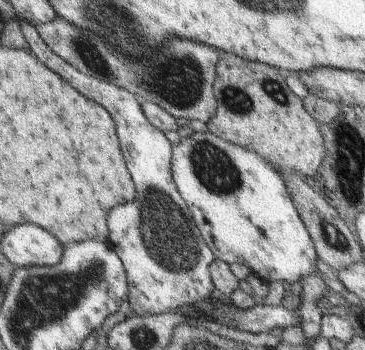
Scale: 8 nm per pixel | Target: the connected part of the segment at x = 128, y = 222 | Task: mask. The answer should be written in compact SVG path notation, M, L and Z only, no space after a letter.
M20 19L18 22L28 45L32 46L44 64L50 64L54 72L66 76L66 80L70 80L78 92L86 92L90 100L98 100L98 104L106 104L106 108L114 112L118 136L122 140L122 152L126 152L130 176L134 176L134 184L138 184L138 196L134 196L130 204L118 206L114 212L110 212L111 234L108 244L125 264L132 313L138 316L172 313L178 306L210 299L214 286L208 276L208 266L212 263L213 252L204 244L204 238L200 238L188 206L170 178L170 142L148 122L141 112L139 101L127 89L78 72L74 66L52 52L36 25Z

